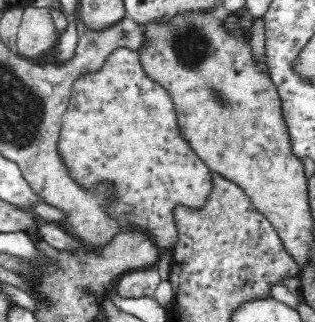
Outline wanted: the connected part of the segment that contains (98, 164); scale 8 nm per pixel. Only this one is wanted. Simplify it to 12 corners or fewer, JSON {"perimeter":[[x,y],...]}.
{"perimeter":[[120,47],[75,81],[56,152],[159,257],[215,176]]}

